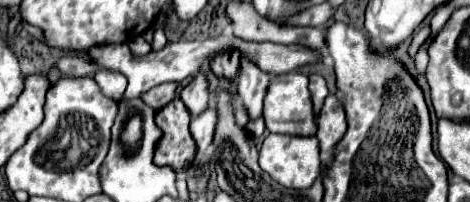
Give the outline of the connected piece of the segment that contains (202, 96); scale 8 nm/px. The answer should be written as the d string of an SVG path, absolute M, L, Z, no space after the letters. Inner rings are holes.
M199 72L183 90L181 96L183 104L189 108L191 116L197 116L205 110L207 102L209 102L209 80L205 72Z

